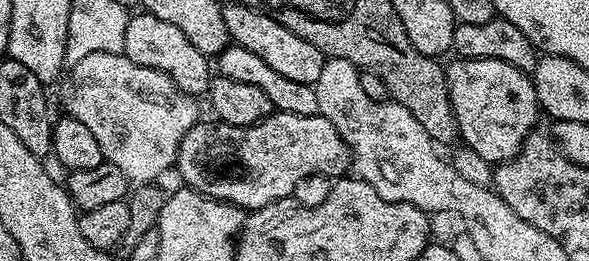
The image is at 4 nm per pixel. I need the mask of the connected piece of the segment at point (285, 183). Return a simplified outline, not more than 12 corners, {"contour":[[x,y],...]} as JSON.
{"contour":[[319,115],[201,120],[174,166],[187,188],[251,211],[352,153]]}

